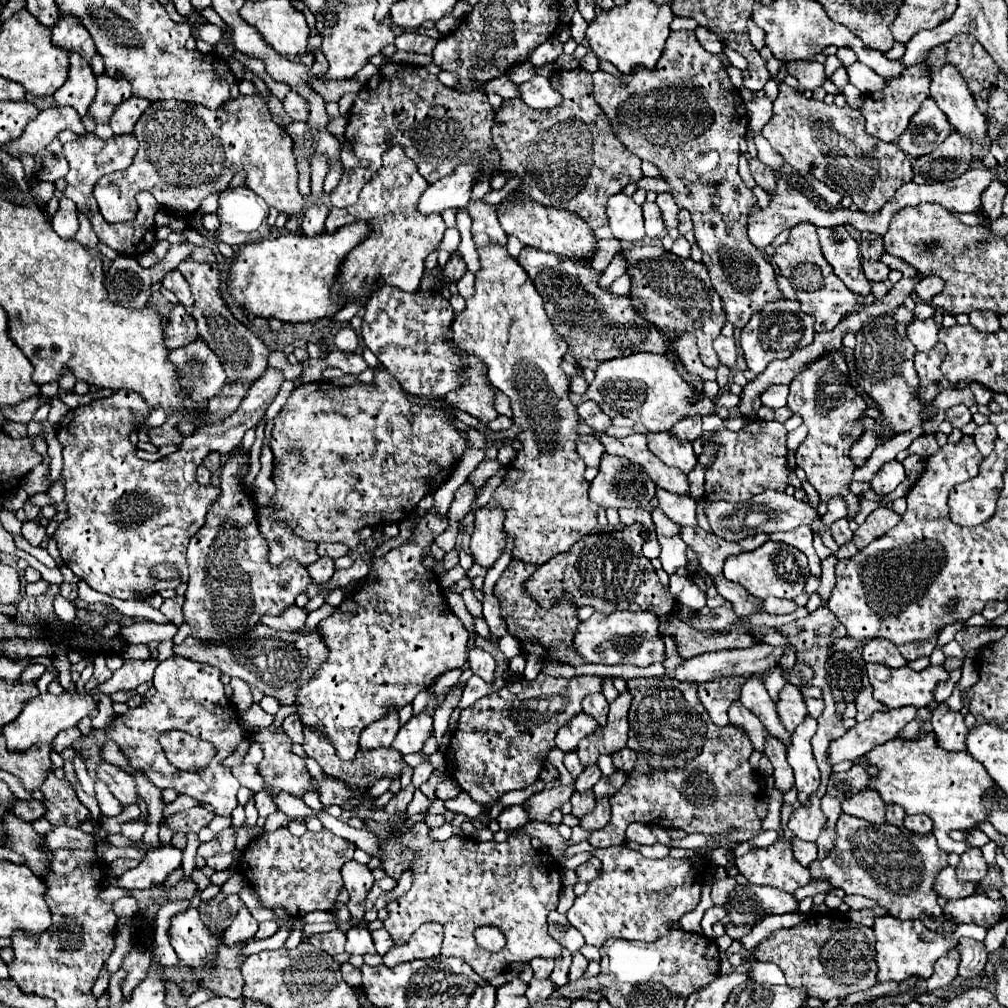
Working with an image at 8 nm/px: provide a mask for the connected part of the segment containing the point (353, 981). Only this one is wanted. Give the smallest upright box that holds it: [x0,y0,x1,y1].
[342,963,362,987]

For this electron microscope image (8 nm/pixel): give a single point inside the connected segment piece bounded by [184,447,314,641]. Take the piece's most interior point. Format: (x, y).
(232, 583)

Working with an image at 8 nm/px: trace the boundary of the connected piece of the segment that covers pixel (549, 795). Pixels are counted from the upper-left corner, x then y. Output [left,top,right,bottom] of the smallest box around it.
[524,783,574,821]

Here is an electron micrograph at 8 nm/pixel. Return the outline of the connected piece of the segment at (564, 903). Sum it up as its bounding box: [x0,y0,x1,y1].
[556,885,576,913]

